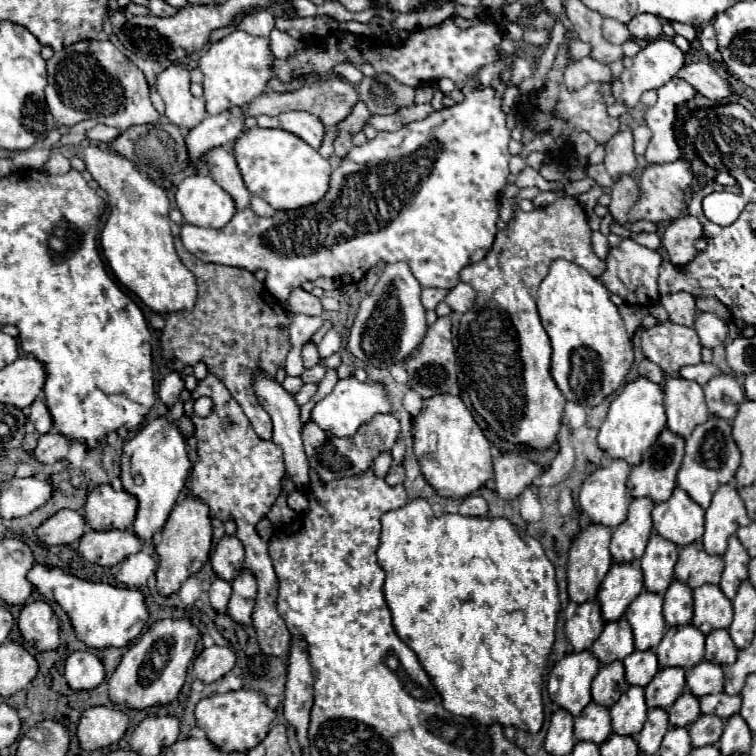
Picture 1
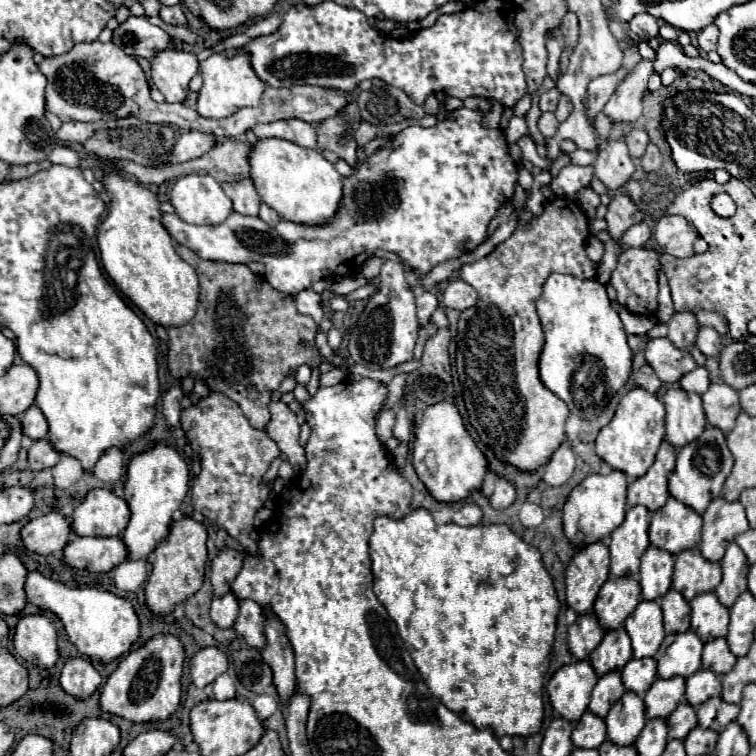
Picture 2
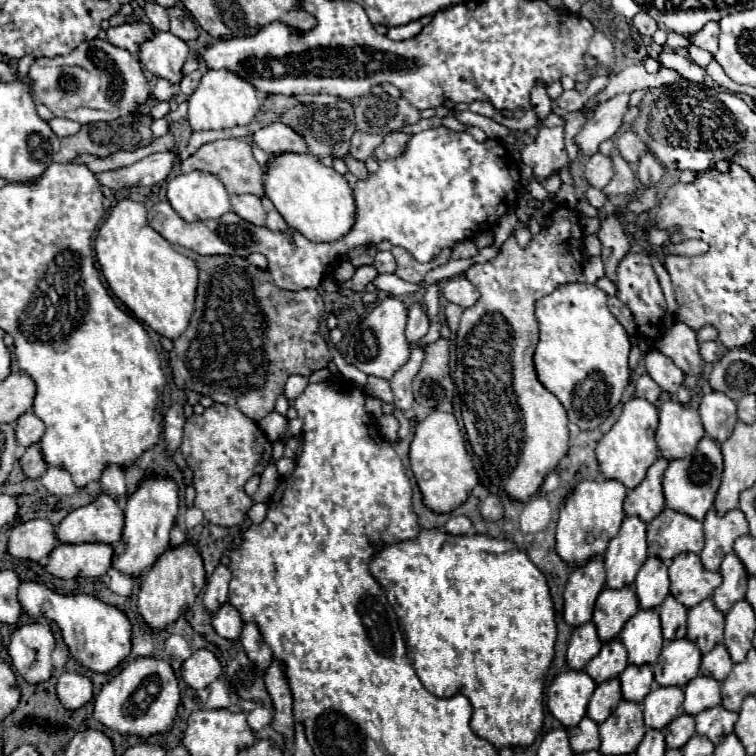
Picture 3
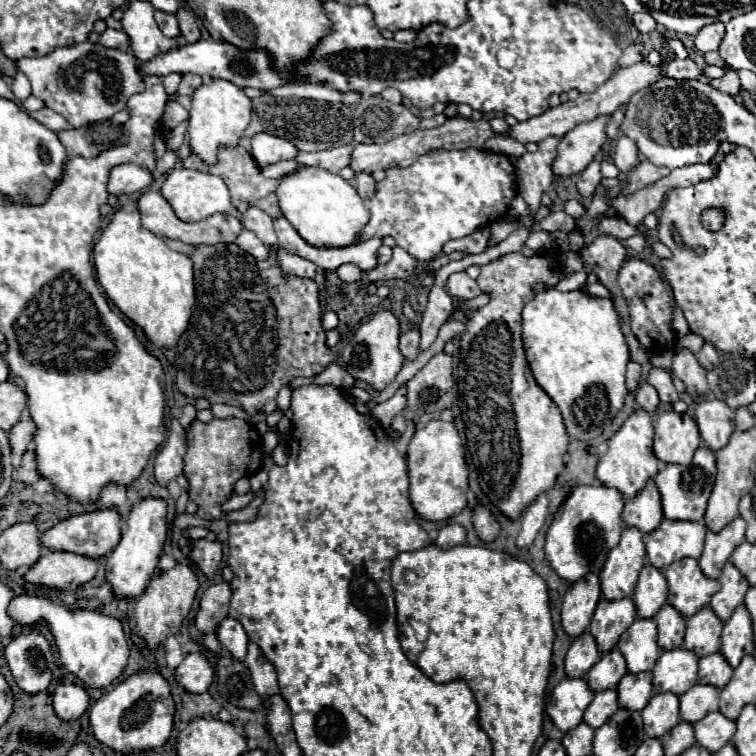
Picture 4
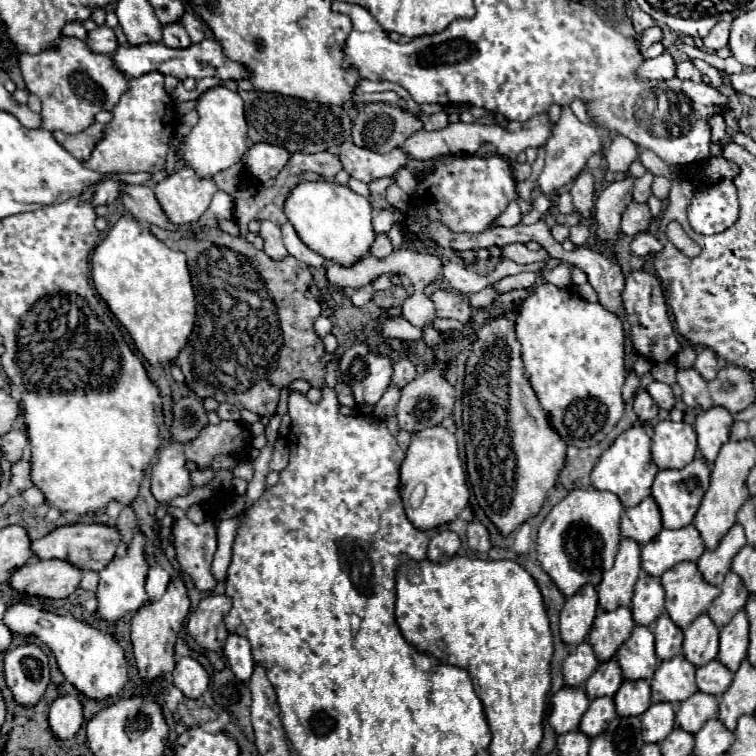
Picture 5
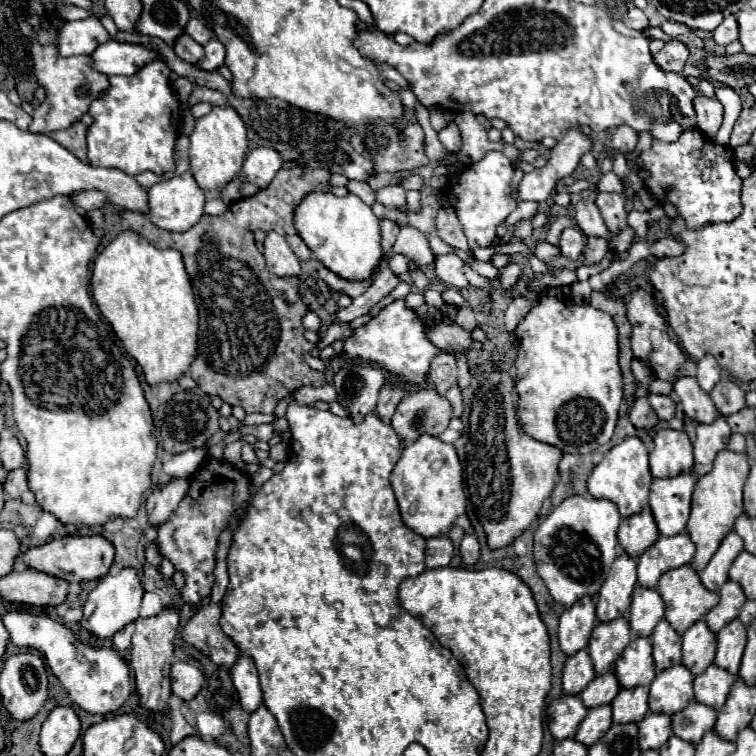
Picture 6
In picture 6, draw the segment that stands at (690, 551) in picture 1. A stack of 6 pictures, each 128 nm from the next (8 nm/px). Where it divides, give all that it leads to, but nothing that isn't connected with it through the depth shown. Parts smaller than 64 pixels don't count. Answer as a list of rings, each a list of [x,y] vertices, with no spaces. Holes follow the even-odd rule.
[[[688,564],[664,572],[658,582],[658,594],[666,606],[666,620],[678,634],[702,620],[720,600],[716,592],[708,592],[702,586],[698,574]]]

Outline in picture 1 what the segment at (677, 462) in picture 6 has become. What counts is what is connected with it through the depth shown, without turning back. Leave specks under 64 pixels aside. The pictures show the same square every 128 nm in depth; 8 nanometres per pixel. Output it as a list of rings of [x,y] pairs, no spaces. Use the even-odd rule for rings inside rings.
[[[680,376],[666,380],[664,406],[668,416],[666,428],[680,438],[688,438],[698,424],[704,424],[710,418],[702,386]]]

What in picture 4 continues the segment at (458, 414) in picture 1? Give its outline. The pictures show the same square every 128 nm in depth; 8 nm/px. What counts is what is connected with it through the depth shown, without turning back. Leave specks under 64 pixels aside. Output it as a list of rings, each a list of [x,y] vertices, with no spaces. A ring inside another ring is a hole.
[[[430,420],[418,428],[408,444],[408,476],[410,476],[410,502],[418,520],[442,522],[466,508],[468,492],[468,466],[464,460],[464,442],[454,422]]]

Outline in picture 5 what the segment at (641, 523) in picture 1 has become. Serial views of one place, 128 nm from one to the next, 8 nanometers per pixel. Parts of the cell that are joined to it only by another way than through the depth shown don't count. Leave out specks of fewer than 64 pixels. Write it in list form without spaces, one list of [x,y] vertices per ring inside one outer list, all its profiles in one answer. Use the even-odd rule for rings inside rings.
[[[624,538],[620,542],[614,566],[604,574],[598,590],[598,606],[612,612],[620,606],[630,606],[634,584],[640,574],[640,546],[634,540]]]

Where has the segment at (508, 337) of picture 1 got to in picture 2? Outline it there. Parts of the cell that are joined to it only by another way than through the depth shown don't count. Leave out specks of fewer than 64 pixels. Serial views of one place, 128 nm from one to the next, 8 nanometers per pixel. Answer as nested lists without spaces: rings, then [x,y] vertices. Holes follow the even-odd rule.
[[[553,198],[545,203],[544,212],[532,220],[530,226],[524,222],[518,224],[514,234],[498,244],[492,254],[486,258],[464,264],[458,272],[464,282],[468,282],[478,292],[478,304],[460,312],[458,332],[456,334],[456,372],[462,384],[462,396],[468,412],[468,422],[480,436],[480,440],[494,452],[494,456],[514,466],[522,472],[536,472],[544,466],[550,456],[558,450],[560,444],[566,442],[564,424],[568,420],[568,406],[548,388],[544,388],[536,360],[540,358],[540,348],[544,346],[542,326],[536,314],[536,300],[542,294],[542,286],[546,278],[554,272],[572,274],[580,280],[596,276],[596,264],[586,256],[586,238],[588,238],[588,218],[575,201],[564,198]]]

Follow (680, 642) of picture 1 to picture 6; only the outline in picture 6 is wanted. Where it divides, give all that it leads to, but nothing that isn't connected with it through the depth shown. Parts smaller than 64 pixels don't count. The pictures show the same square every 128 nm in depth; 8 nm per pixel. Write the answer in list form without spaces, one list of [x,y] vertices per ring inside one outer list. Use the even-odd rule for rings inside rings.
[[[682,664],[658,672],[654,682],[650,684],[648,694],[650,712],[672,716],[684,710],[694,698],[692,682],[694,682],[692,672],[688,672],[688,668],[684,668]]]

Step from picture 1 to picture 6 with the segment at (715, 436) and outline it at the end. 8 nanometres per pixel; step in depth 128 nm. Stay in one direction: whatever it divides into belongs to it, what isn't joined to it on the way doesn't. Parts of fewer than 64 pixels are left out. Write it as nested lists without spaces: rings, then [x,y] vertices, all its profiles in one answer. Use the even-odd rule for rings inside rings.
[[[680,474],[676,478],[652,482],[650,510],[662,536],[676,536],[684,532],[690,514],[694,486],[696,486],[694,474]]]

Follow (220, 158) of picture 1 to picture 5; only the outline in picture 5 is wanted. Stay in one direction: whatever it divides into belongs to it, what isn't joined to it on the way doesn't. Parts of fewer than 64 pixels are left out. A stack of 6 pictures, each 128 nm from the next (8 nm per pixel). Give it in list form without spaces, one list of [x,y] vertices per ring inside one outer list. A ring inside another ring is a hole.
[[[268,220],[260,222],[260,238],[264,240],[264,252],[272,260],[284,260],[288,256],[288,250],[284,248],[280,228]]]

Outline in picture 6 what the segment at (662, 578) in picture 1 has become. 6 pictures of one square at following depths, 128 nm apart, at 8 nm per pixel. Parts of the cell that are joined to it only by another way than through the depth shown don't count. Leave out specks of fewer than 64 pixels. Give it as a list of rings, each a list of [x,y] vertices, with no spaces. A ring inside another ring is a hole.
[[[636,584],[630,606],[630,630],[636,636],[650,636],[656,624],[664,618],[664,602],[654,588],[644,588]]]

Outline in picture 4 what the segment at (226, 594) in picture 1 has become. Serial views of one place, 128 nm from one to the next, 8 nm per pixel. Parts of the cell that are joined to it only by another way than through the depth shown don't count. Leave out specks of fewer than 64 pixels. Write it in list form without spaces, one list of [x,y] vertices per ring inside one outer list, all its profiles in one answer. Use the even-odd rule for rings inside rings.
[[[226,618],[226,620],[220,624],[216,636],[218,636],[218,640],[222,642],[222,646],[224,646],[234,658],[238,658],[240,662],[244,662],[246,652],[248,652],[248,636],[246,636],[244,628],[240,628],[240,624],[236,624],[236,620]]]

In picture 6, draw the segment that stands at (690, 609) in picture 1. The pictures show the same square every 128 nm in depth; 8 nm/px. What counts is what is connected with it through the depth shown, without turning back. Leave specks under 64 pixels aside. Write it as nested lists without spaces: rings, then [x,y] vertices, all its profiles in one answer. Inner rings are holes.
[[[662,620],[654,628],[650,640],[652,640],[652,650],[654,650],[656,672],[662,672],[664,668],[670,668],[672,664],[680,664],[682,636],[666,620]]]

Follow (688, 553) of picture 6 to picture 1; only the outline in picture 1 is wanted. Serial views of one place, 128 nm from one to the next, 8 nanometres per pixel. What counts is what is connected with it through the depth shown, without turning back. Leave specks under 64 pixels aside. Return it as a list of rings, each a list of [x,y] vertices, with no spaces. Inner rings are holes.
[[[674,488],[666,502],[652,510],[654,532],[676,546],[686,546],[704,534],[704,510],[680,488]]]

